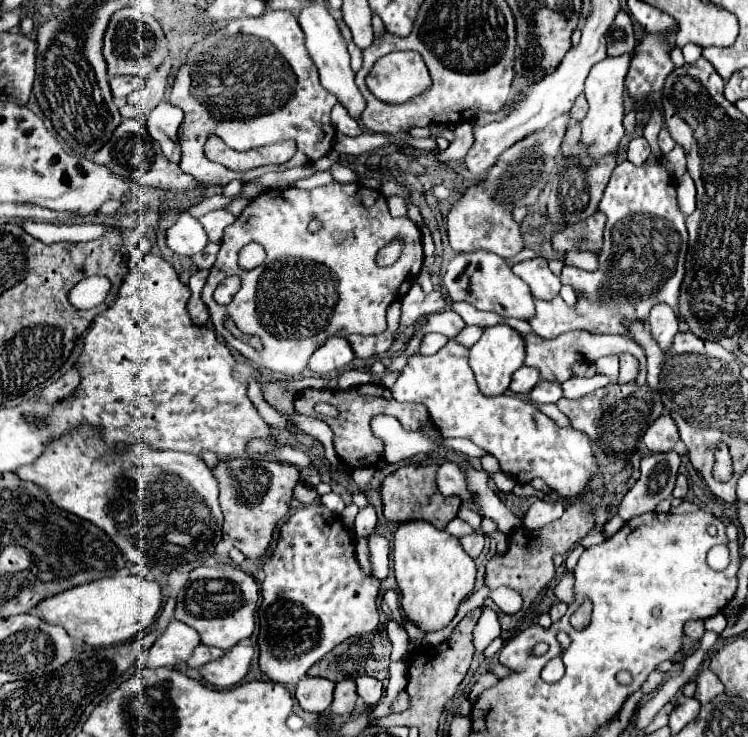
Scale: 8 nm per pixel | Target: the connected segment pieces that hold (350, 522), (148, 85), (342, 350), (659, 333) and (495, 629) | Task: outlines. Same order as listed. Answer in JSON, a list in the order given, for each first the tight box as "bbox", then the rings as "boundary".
[{"bbox":[341,503,359,532],"boundary":[[[352,503],[346,506],[346,508],[341,513],[341,520],[352,532],[354,532],[354,521],[358,512],[359,508],[354,503]]]},{"bbox":[127,59,171,111],"boundary":[[[167,59],[159,71],[155,75],[151,75],[149,79],[145,79],[143,89],[135,91],[129,95],[127,103],[143,109],[143,111],[151,111],[157,103],[161,103],[165,99],[165,87],[167,87],[167,75],[171,71],[171,61]]]},{"bbox":[309,337,353,377],"boundary":[[[331,337],[323,347],[319,347],[311,359],[309,369],[321,377],[345,369],[353,359],[351,345],[343,337]]]},{"bbox":[649,305,679,351],"boundary":[[[655,305],[649,313],[649,333],[663,351],[669,351],[673,337],[679,331],[679,321],[669,305]]]},{"bbox":[473,607,501,651],"boundary":[[[481,607],[481,619],[473,631],[473,643],[477,651],[483,651],[501,633],[497,613],[491,607]]]}]

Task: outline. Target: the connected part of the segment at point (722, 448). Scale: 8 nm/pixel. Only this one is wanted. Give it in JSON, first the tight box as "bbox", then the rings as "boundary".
{"bbox":[713,443,731,481],"boundary":[[[719,443],[715,451],[713,476],[718,481],[727,481],[731,477],[731,459],[729,449],[724,443]]]}

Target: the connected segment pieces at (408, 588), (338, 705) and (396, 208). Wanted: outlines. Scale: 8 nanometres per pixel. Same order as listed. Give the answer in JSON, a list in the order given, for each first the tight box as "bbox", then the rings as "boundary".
[{"bbox":[393,521,475,633],"boundary":[[[409,521],[397,527],[394,536],[393,569],[397,577],[397,587],[401,593],[401,607],[405,611],[405,619],[417,625],[421,631],[431,633],[437,629],[447,627],[447,623],[455,617],[459,603],[473,591],[475,585],[475,561],[463,551],[457,537],[449,535],[447,531],[435,529],[427,521]]]},{"bbox":[331,681,357,715],"boundary":[[[339,681],[335,685],[335,697],[331,703],[331,711],[337,715],[347,715],[353,711],[357,701],[357,691],[353,681]]]},{"bbox":[387,197,407,217],"boundary":[[[387,197],[387,203],[389,203],[389,211],[393,217],[403,217],[407,215],[407,205],[405,205],[405,199],[403,197]]]}]

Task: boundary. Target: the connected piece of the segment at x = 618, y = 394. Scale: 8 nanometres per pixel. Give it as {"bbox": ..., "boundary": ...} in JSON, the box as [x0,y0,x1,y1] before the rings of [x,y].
{"bbox":[557,383,663,459],"boundary":[[[609,383],[607,387],[597,389],[587,397],[579,397],[577,401],[561,397],[557,401],[557,407],[569,417],[575,429],[587,433],[607,455],[621,459],[627,459],[637,451],[637,443],[641,441],[643,431],[647,431],[649,423],[663,415],[663,403],[659,397],[655,397],[647,385],[641,387],[635,383]]]}

